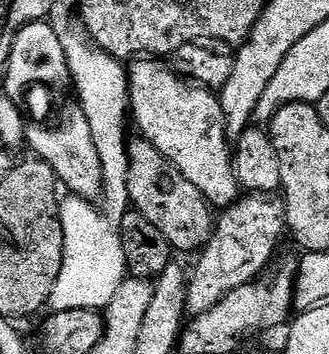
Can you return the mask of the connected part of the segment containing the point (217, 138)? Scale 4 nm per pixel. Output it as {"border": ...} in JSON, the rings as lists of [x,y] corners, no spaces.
{"border":[[[137,58],[127,65],[126,71],[130,116],[134,124],[140,127],[139,135],[150,141],[180,171],[182,178],[186,178],[190,186],[199,190],[213,209],[223,210],[229,204],[235,204],[238,185],[232,169],[234,152],[230,147],[230,137],[226,134],[219,95],[187,78],[177,76],[176,71],[160,58]]]}

